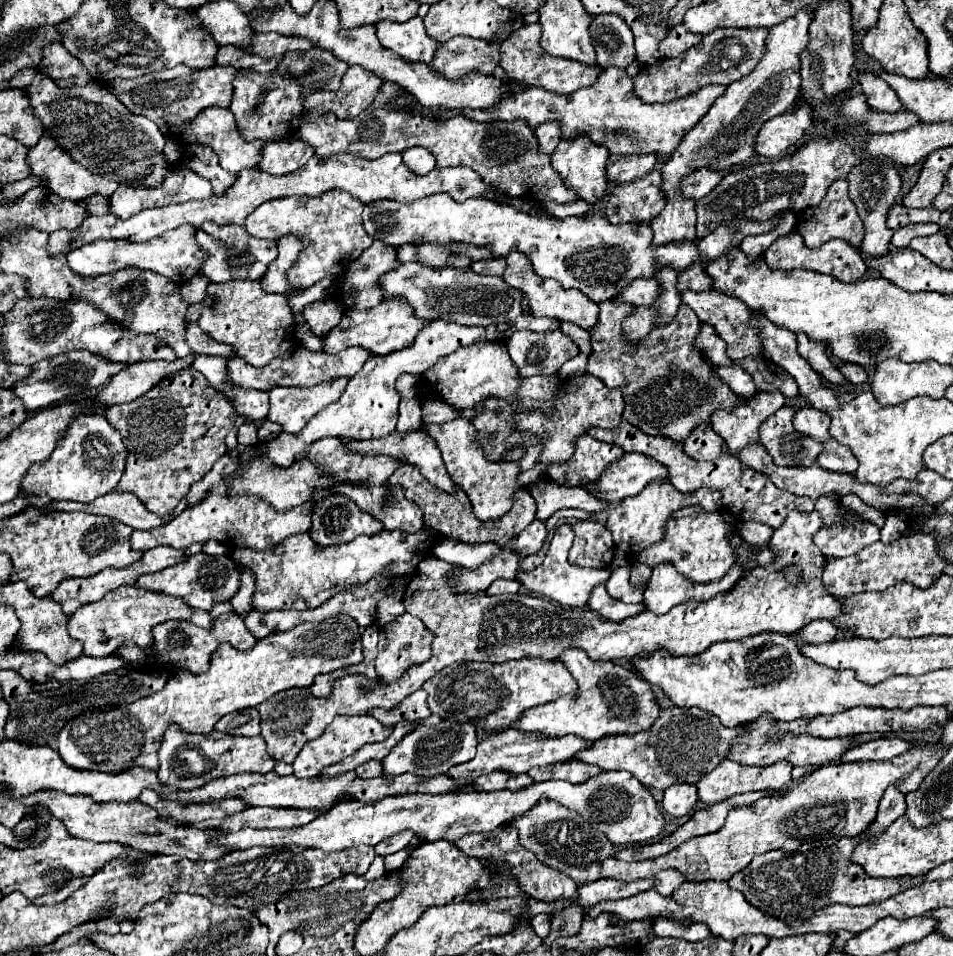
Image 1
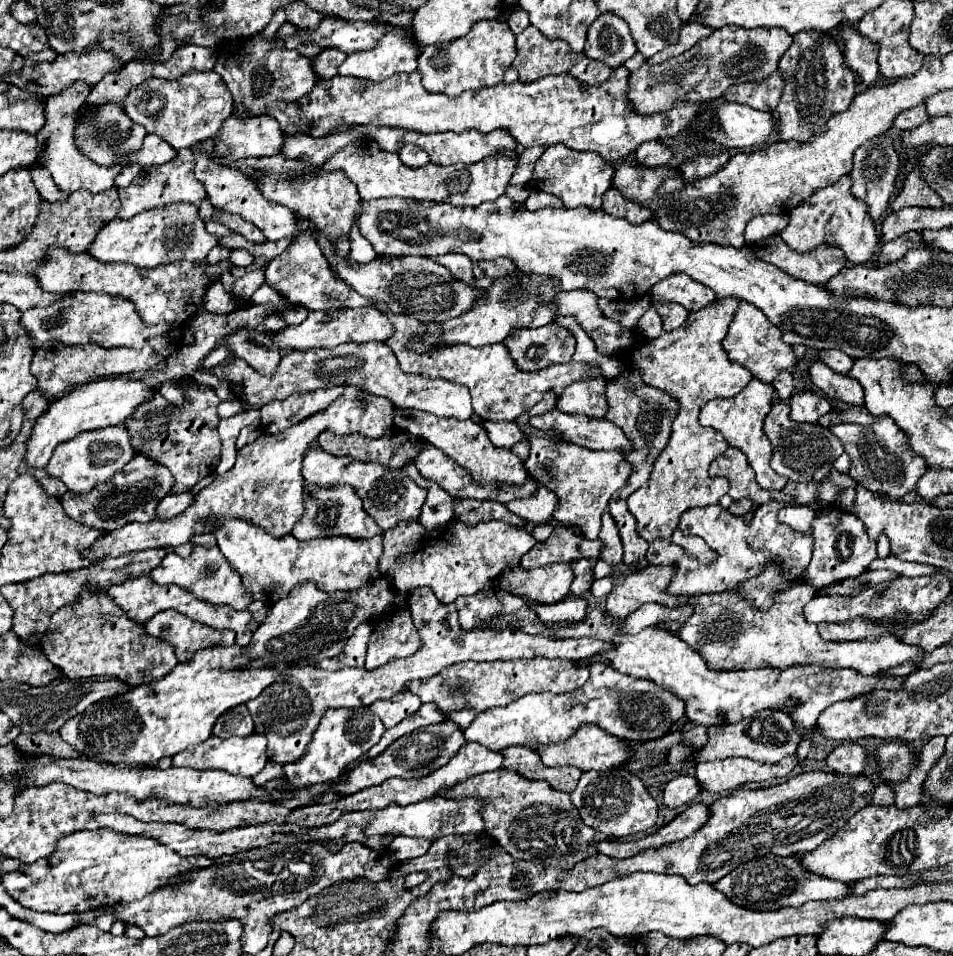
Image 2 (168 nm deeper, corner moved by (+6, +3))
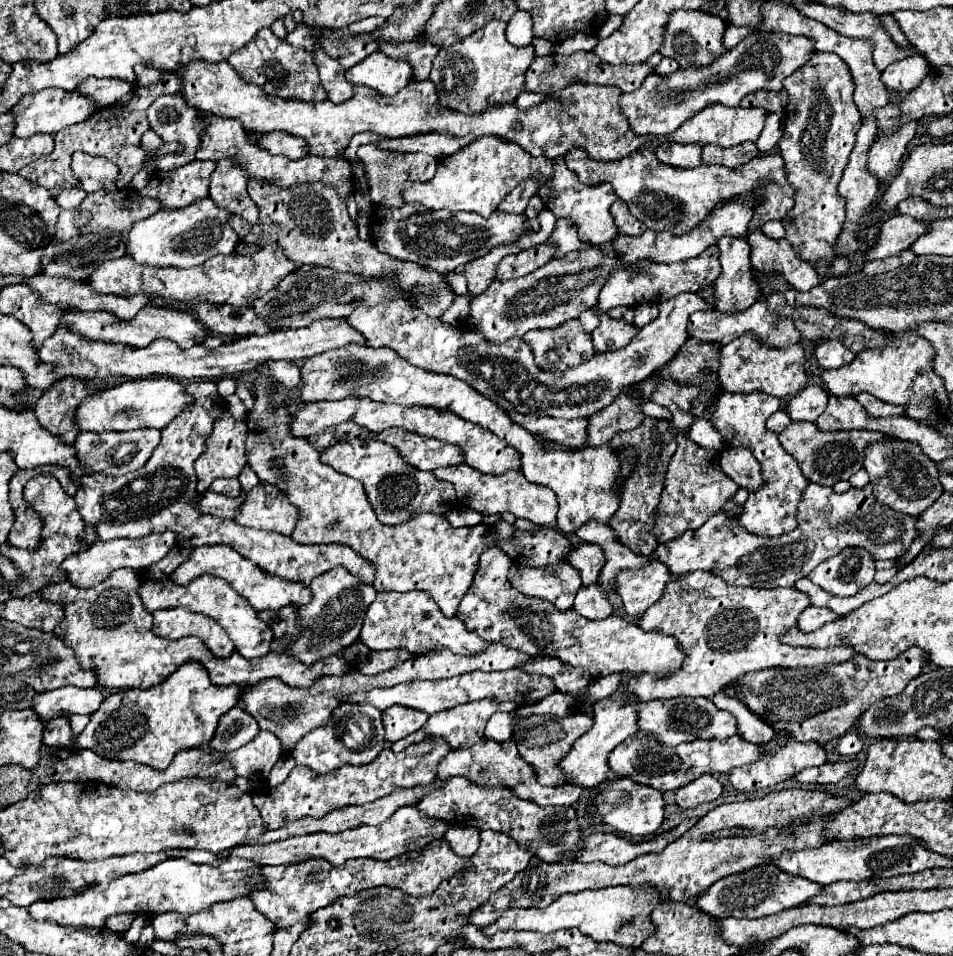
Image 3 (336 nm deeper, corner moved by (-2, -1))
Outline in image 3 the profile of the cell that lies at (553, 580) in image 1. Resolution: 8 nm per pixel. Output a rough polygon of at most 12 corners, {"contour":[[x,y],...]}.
{"contour":[[513,563],[509,581],[521,593],[573,607],[583,585],[577,569]]}

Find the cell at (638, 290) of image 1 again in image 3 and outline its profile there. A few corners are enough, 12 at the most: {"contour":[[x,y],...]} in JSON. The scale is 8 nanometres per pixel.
{"contour":[[763,299],[741,313],[691,315],[699,341],[753,333],[767,347],[799,343],[793,321],[769,313]]}

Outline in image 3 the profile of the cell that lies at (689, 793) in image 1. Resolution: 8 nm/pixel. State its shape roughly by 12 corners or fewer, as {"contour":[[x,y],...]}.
{"contour":[[701,775],[677,789],[681,809],[715,801],[723,793],[717,777]]}

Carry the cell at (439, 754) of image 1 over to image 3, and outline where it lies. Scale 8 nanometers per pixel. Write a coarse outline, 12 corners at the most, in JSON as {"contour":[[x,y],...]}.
{"contour":[[445,741],[253,793],[267,829],[435,781]]}

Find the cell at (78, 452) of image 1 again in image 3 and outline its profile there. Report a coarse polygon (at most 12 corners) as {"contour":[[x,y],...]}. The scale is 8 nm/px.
{"contour":[[159,429],[79,433],[77,457],[103,475],[149,461]]}

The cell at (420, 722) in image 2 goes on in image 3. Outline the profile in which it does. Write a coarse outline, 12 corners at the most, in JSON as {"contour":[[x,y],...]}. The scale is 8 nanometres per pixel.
{"contour":[[471,701],[429,717],[397,741],[393,753],[429,737],[453,751],[483,739],[497,701]]}

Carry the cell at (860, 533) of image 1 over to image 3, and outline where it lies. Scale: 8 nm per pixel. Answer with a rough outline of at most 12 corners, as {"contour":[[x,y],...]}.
{"contour":[[843,549],[809,579],[827,593],[851,597],[873,581],[865,549]]}

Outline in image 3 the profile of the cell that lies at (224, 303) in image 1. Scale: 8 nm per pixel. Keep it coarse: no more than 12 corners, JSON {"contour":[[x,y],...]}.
{"contour":[[269,361],[267,373],[287,389],[301,385],[301,367]]}

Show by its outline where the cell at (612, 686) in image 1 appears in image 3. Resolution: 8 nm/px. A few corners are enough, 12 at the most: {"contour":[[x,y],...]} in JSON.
{"contour":[[711,699],[629,703],[663,745],[737,735]]}

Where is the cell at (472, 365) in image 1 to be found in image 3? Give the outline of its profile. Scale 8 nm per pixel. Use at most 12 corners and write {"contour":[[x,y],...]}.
{"contour":[[697,293],[613,353],[557,373],[403,297],[347,323],[505,411],[577,419],[671,361]]}

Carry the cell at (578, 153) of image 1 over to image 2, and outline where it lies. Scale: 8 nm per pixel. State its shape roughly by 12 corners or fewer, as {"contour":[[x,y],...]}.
{"contour":[[565,145],[545,149],[533,171],[565,207],[599,209],[613,165]]}

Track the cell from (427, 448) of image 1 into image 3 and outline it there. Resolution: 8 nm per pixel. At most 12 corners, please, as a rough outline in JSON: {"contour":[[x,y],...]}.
{"contour":[[469,465],[433,471],[483,515],[511,513],[547,527],[551,489],[521,471],[493,477]]}

